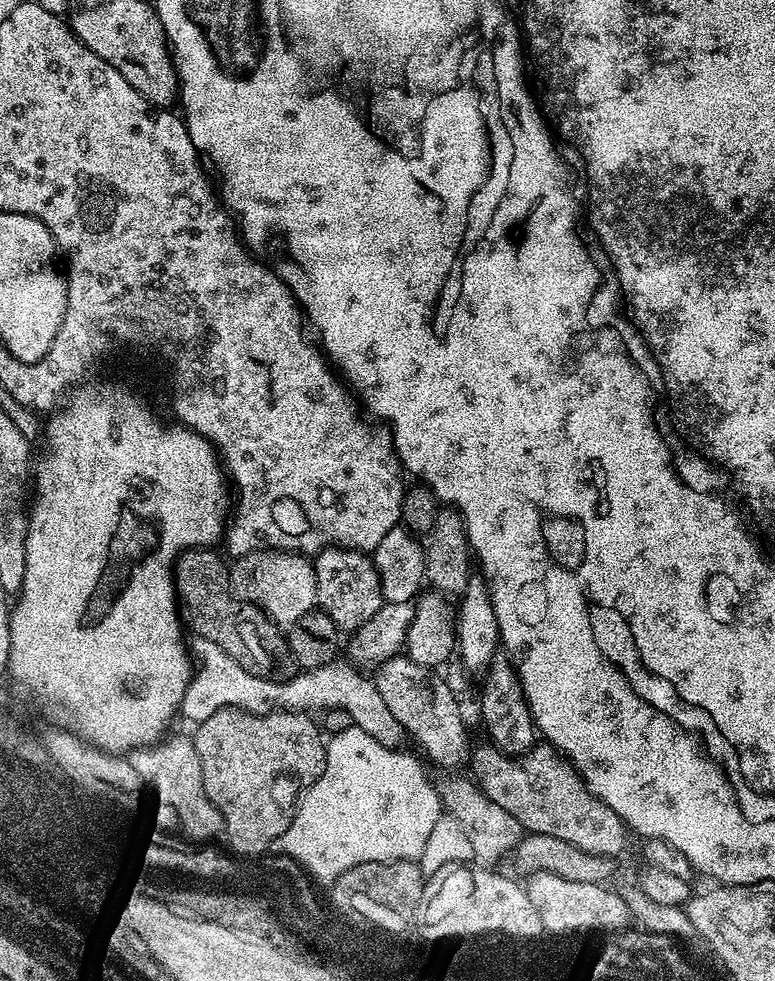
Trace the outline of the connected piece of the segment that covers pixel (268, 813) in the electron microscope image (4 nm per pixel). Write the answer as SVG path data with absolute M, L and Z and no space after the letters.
M223 708L195 725L202 786L222 814L233 853L256 856L275 845L292 825L304 793L326 766L326 736L312 720L302 712L268 710L257 714Z

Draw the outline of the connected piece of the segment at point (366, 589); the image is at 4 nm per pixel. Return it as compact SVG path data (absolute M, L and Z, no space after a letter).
M339 546L323 548L314 557L314 567L316 602L319 611L325 612L336 624L337 629L348 634L354 633L368 619L373 618L379 608L385 604L385 599L380 594L380 579L371 555L358 552L355 548Z

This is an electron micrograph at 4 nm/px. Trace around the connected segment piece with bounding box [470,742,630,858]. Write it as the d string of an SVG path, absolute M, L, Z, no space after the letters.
M537 743L529 752L522 756L507 756L505 752L491 746L485 746L471 753L470 769L476 777L475 783L480 791L485 792L489 798L506 814L514 814L518 818L521 829L528 834L546 834L550 838L562 838L562 842L570 842L570 846L578 846L578 850L586 850L586 854L616 858L616 855L628 844L629 829L624 820L597 798L585 786L584 779L576 773L571 762L565 760L551 744Z

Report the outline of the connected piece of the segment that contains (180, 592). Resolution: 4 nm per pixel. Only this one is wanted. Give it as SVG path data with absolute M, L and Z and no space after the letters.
M189 548L176 560L172 580L176 583L176 598L187 627L192 627L196 636L214 642L214 646L222 646L222 650L226 650L226 654L230 654L230 658L234 658L234 662L242 666L242 670L267 680L291 680L297 675L298 665L292 659L285 633L259 606L238 600L232 595L229 569L214 553L215 551L207 548Z

